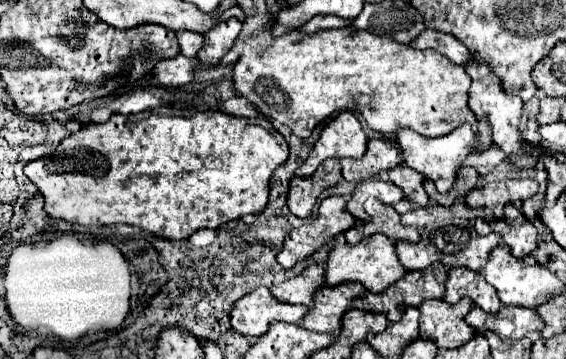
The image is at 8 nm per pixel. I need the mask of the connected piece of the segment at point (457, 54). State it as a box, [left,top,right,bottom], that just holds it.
[410,30,470,64]

